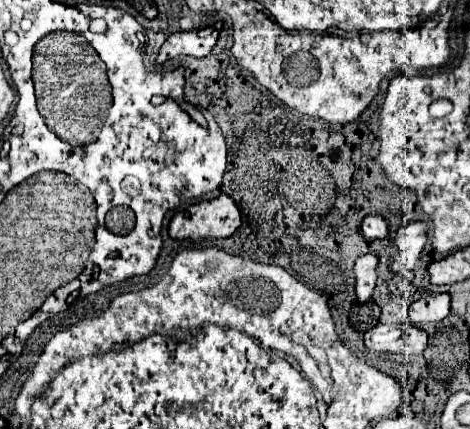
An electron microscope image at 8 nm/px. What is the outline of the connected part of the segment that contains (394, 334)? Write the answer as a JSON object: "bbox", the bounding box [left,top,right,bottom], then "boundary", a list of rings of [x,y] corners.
{"bbox":[364,325,426,355],"boundary":[[[376,325],[364,333],[364,343],[370,351],[388,351],[402,355],[420,355],[426,349],[426,331],[406,325]]]}

